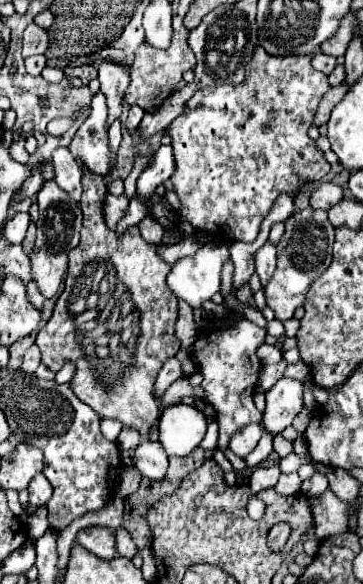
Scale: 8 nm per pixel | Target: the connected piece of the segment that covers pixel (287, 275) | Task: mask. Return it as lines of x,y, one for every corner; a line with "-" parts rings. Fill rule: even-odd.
312,206
296,212
286,222
286,232
280,240
278,248
278,268
264,288
266,302
274,310
276,320
292,318
294,310
304,304
306,292
310,284
330,266
332,262
332,244
334,244
336,228
330,224
328,214
324,210
314,210

